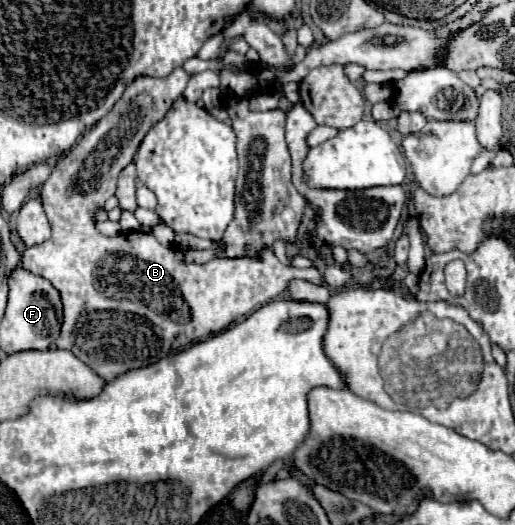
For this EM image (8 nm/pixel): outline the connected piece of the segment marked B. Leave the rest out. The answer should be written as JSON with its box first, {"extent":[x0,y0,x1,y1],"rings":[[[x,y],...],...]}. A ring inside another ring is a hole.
{"extent":[22,68,322,382],"rings":[[[176,68],[172,74],[168,74],[168,78],[138,76],[126,88],[114,108],[88,134],[84,134],[84,138],[70,152],[58,158],[52,174],[40,188],[42,204],[52,226],[52,236],[46,242],[30,246],[22,252],[22,266],[38,276],[44,276],[54,284],[56,290],[60,290],[64,322],[62,332],[56,338],[56,346],[76,354],[106,382],[116,380],[128,370],[156,364],[160,358],[172,354],[172,350],[190,346],[194,342],[206,340],[210,334],[226,330],[226,326],[252,314],[282,294],[292,278],[304,278],[308,282],[322,284],[320,272],[314,268],[298,270],[294,266],[286,266],[274,256],[270,248],[262,248],[256,256],[216,258],[206,264],[184,262],[178,248],[162,246],[152,236],[152,232],[128,232],[106,238],[94,228],[92,218],[86,216],[86,188],[116,188],[118,172],[132,162],[148,128],[166,114],[170,104],[184,92],[188,80],[190,76],[182,68]],[[110,310],[130,316],[100,316]]]}

